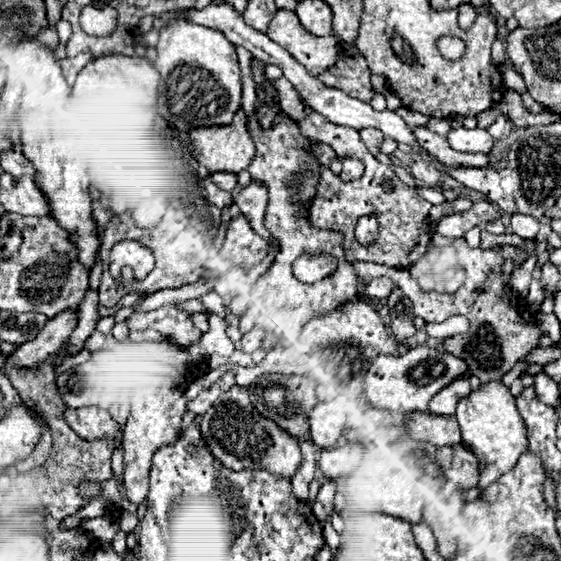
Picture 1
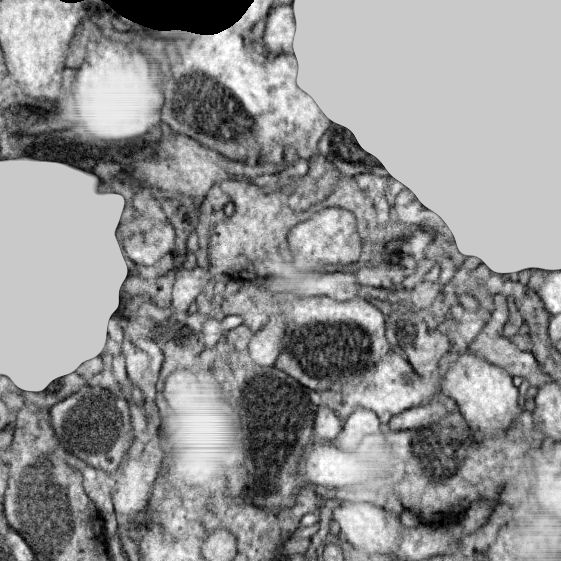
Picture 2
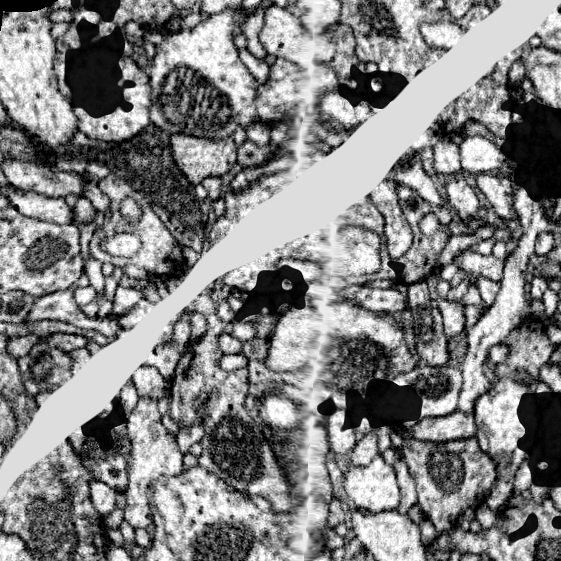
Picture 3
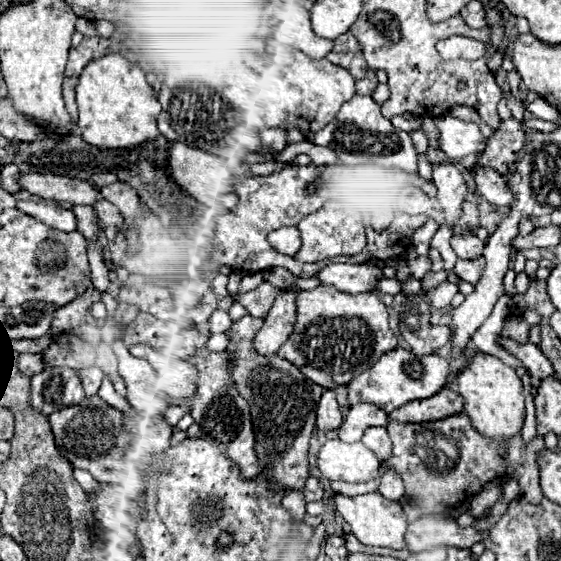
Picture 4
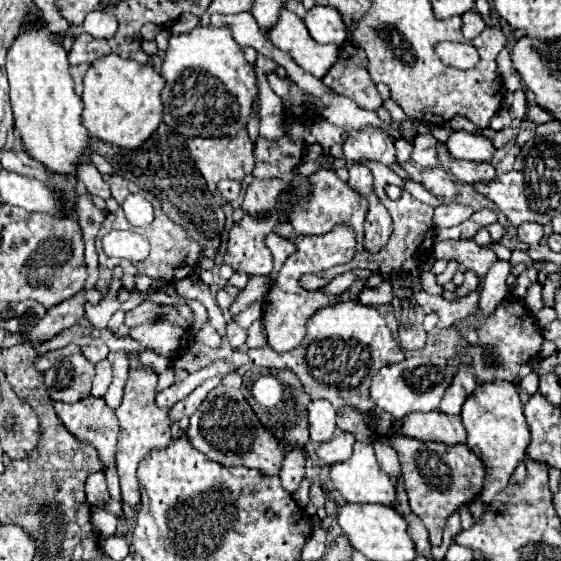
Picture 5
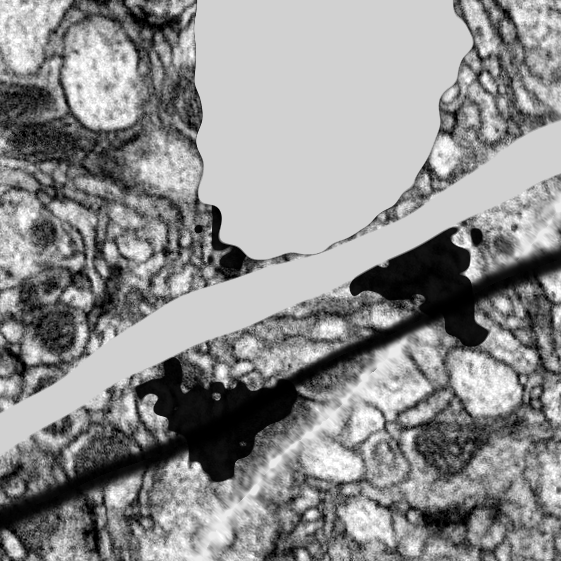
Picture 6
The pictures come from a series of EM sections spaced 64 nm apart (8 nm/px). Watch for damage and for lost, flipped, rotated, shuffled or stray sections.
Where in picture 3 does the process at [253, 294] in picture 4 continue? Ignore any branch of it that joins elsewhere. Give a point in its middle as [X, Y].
[264, 326]

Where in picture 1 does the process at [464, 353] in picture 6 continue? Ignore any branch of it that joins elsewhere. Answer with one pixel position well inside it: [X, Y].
[491, 427]

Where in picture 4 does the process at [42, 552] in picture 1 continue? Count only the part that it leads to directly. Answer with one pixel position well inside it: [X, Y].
[12, 555]

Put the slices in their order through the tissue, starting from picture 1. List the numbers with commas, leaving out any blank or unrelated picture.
1, 5, 3, 4, 2, 6

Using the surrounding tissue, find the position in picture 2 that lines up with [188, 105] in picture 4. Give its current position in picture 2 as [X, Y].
[191, 96]

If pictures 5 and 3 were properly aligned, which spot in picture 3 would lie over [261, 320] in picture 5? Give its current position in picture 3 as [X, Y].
[266, 334]

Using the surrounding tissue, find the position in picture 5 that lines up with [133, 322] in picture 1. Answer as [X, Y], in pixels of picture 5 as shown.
[126, 315]

